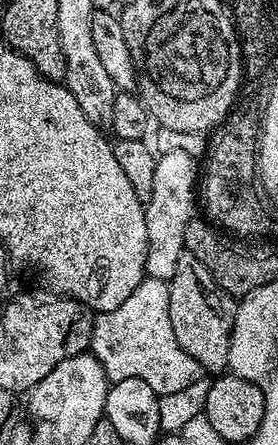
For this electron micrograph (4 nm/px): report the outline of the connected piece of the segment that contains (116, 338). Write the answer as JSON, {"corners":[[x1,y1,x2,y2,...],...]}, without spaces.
{"corners":[[146,277,116,310,97,313,91,353,104,366,112,382,140,378,159,397,183,390,201,377,201,368,176,340,168,311,169,283]]}

